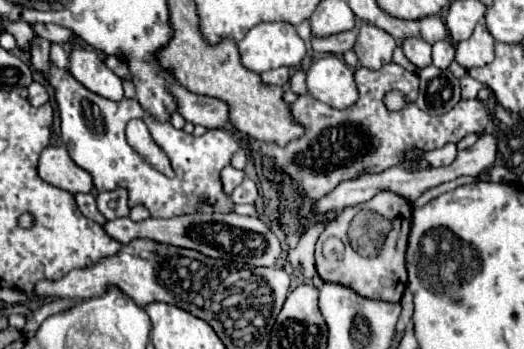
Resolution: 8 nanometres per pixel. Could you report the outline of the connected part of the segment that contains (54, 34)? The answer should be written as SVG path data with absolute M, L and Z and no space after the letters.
M37 22L37 24L33 24L33 30L35 30L37 36L47 38L49 42L63 44L63 42L71 40L71 32L67 28L63 28L63 26L57 26L57 24L41 24L41 22Z

